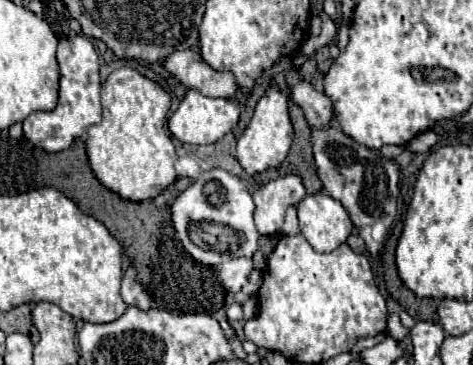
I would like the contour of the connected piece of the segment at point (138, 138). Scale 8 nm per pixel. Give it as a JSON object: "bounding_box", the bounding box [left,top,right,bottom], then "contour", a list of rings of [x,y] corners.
{"bounding_box":[86,67,177,201],"contour":[[[131,67],[113,71],[101,87],[103,121],[89,127],[86,151],[89,165],[109,191],[127,201],[145,201],[165,191],[177,177],[177,153],[167,129],[171,97],[151,79]]]}

